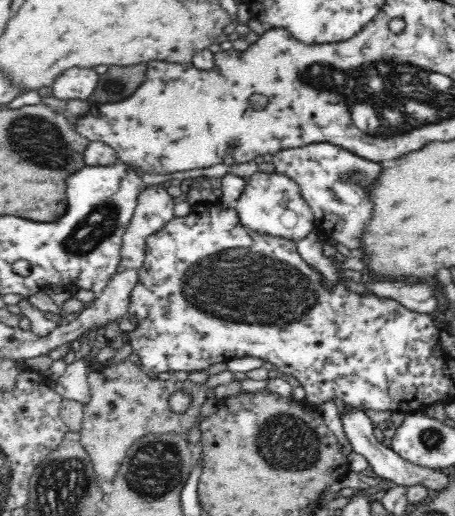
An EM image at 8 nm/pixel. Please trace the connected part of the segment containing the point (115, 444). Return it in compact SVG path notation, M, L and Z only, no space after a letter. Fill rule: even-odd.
M131 358L118 365L108 364L100 371L89 368L88 384L91 396L90 401L83 405L83 421L79 431L81 444L94 464L95 475L101 487L107 480L113 482L126 451L134 441L150 433L187 435L194 425L199 425L201 408L207 401L206 390L230 384L234 378L234 373L229 370L222 371L209 375L208 381L200 385L190 380L174 381L169 376L151 376ZM176 390L190 392L191 405L184 414L170 410L169 397Z

